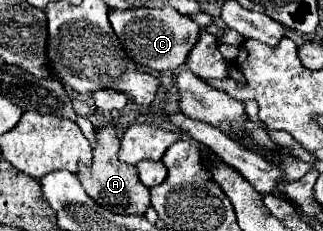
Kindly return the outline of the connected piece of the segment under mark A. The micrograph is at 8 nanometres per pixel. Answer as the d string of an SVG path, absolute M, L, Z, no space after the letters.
M107 125L107 127L97 127L95 131L97 131L97 145L93 147L93 165L87 167L87 169L79 169L79 181L81 181L83 189L87 191L87 195L95 203L105 205L111 213L145 215L145 211L151 205L149 189L145 185L141 185L135 167L131 167L127 163L121 163L117 159L119 139L117 139L115 127Z

